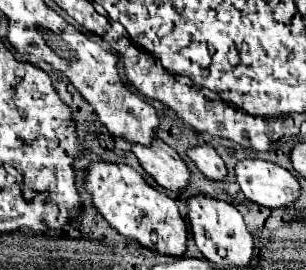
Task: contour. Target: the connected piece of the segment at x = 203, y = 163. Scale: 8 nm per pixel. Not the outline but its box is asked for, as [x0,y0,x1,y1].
[187,145,227,181]

